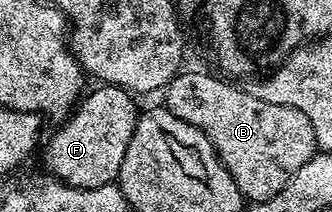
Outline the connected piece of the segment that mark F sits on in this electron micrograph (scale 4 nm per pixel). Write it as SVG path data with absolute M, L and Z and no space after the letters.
M103 84L86 93L76 109L58 125L43 152L43 164L56 180L66 182L70 188L96 188L114 184L119 179L129 138L139 121L140 109L135 108L136 97L124 88Z

